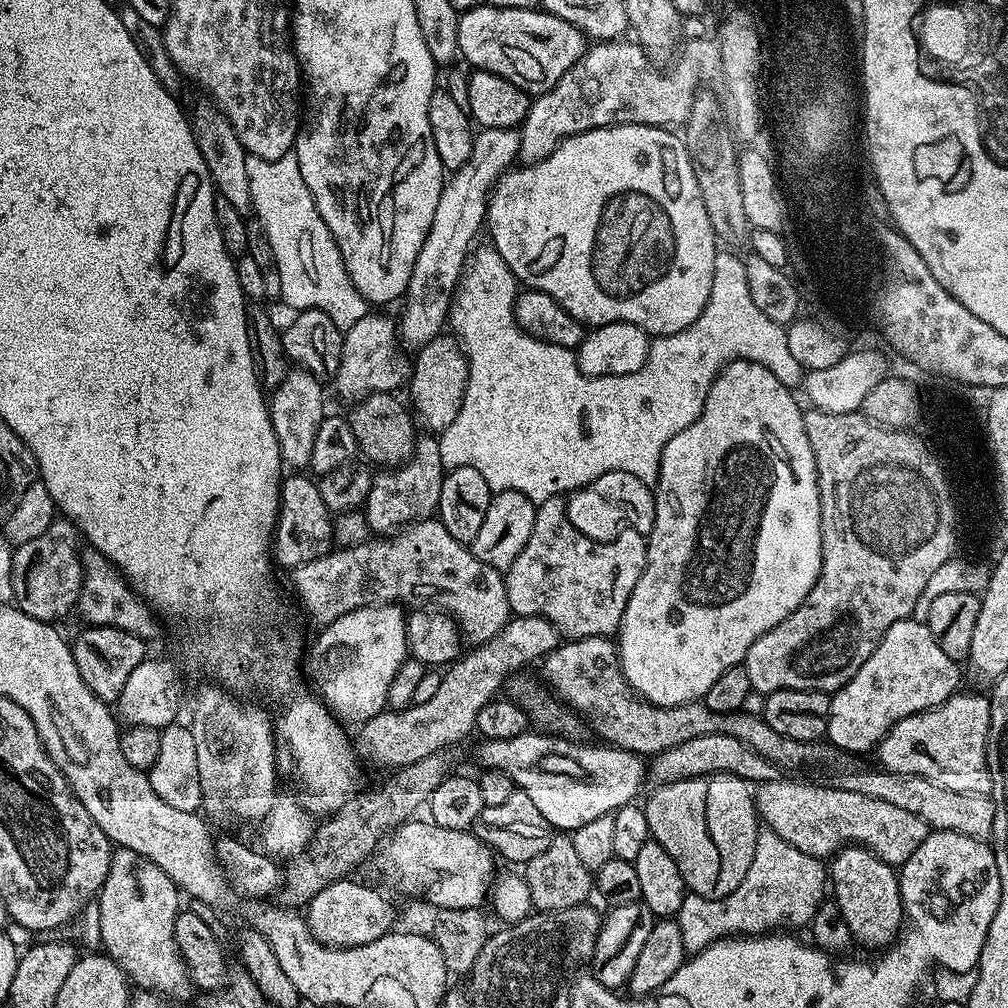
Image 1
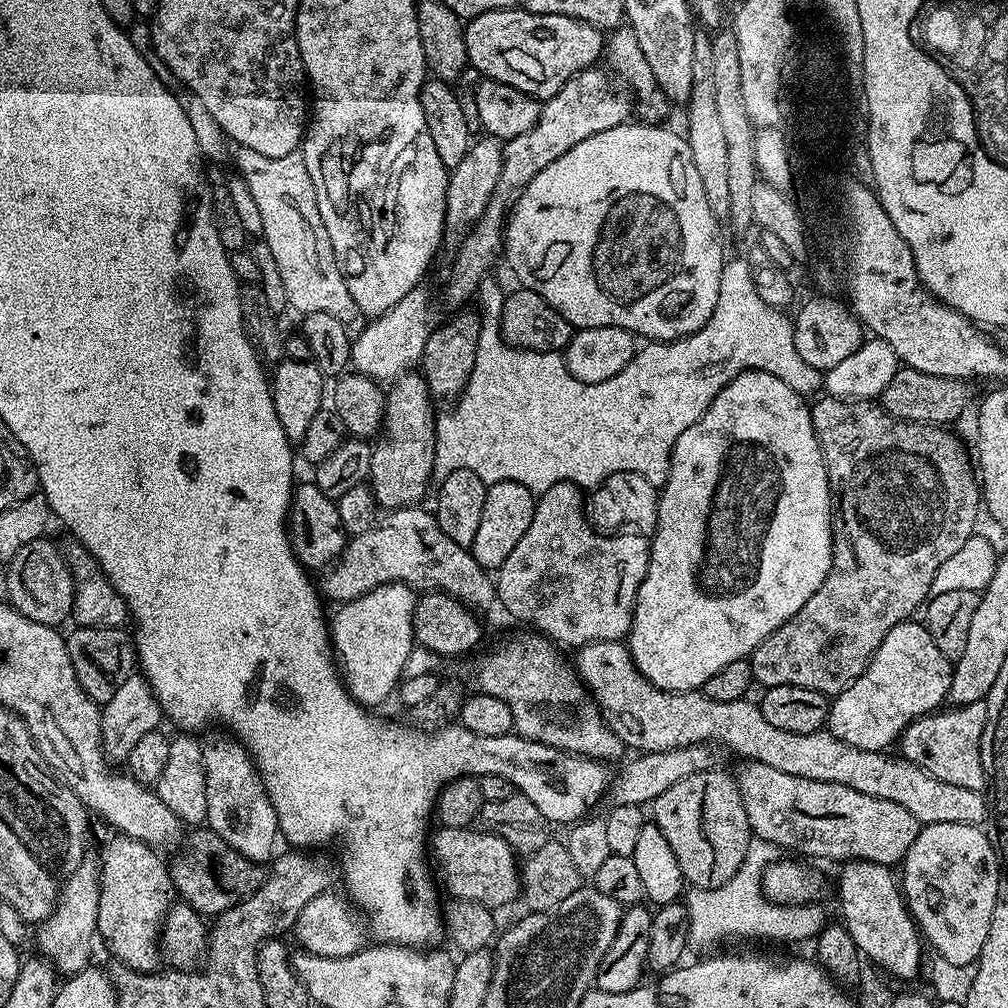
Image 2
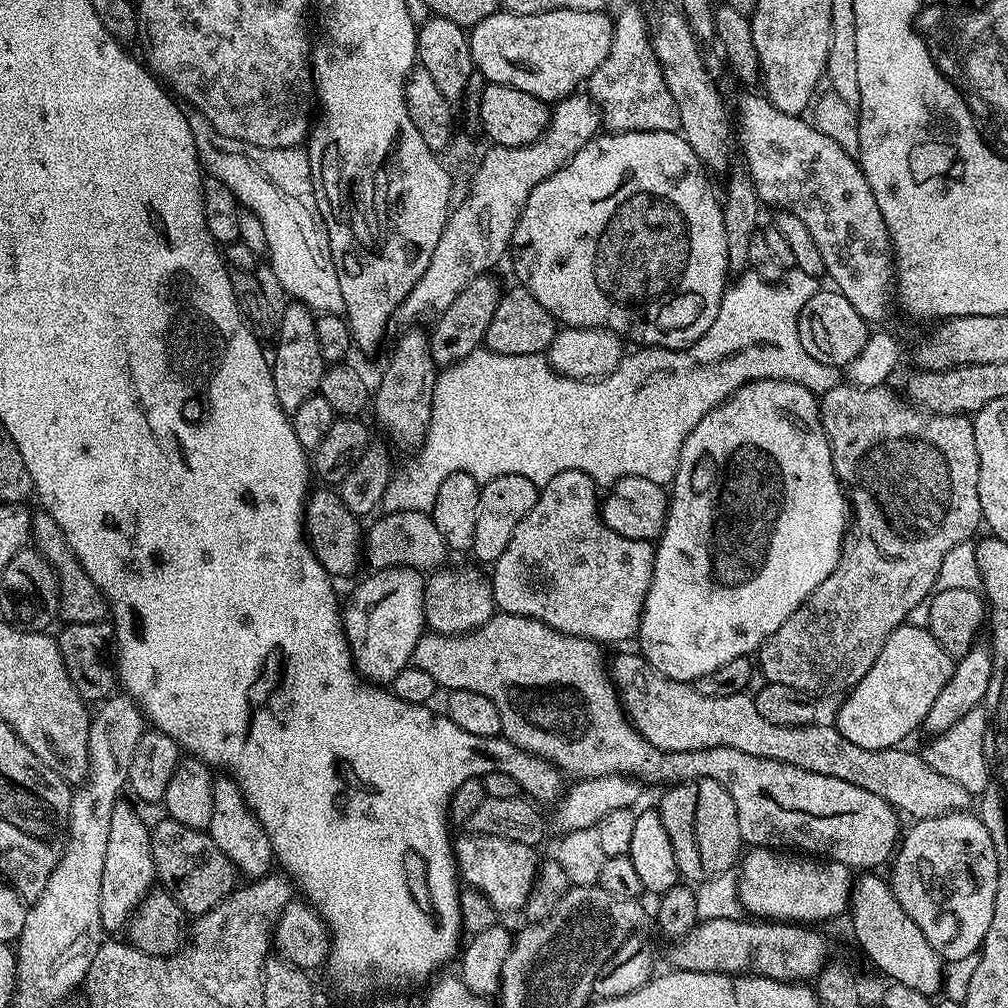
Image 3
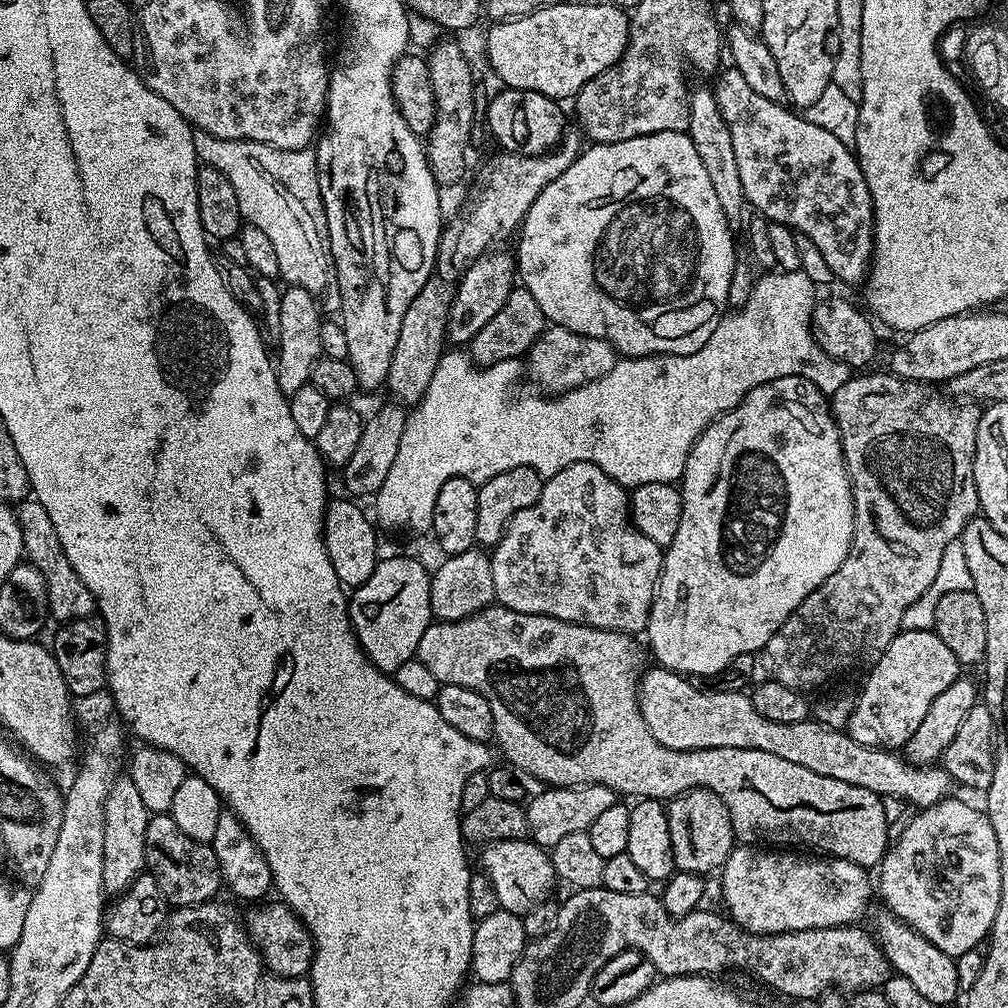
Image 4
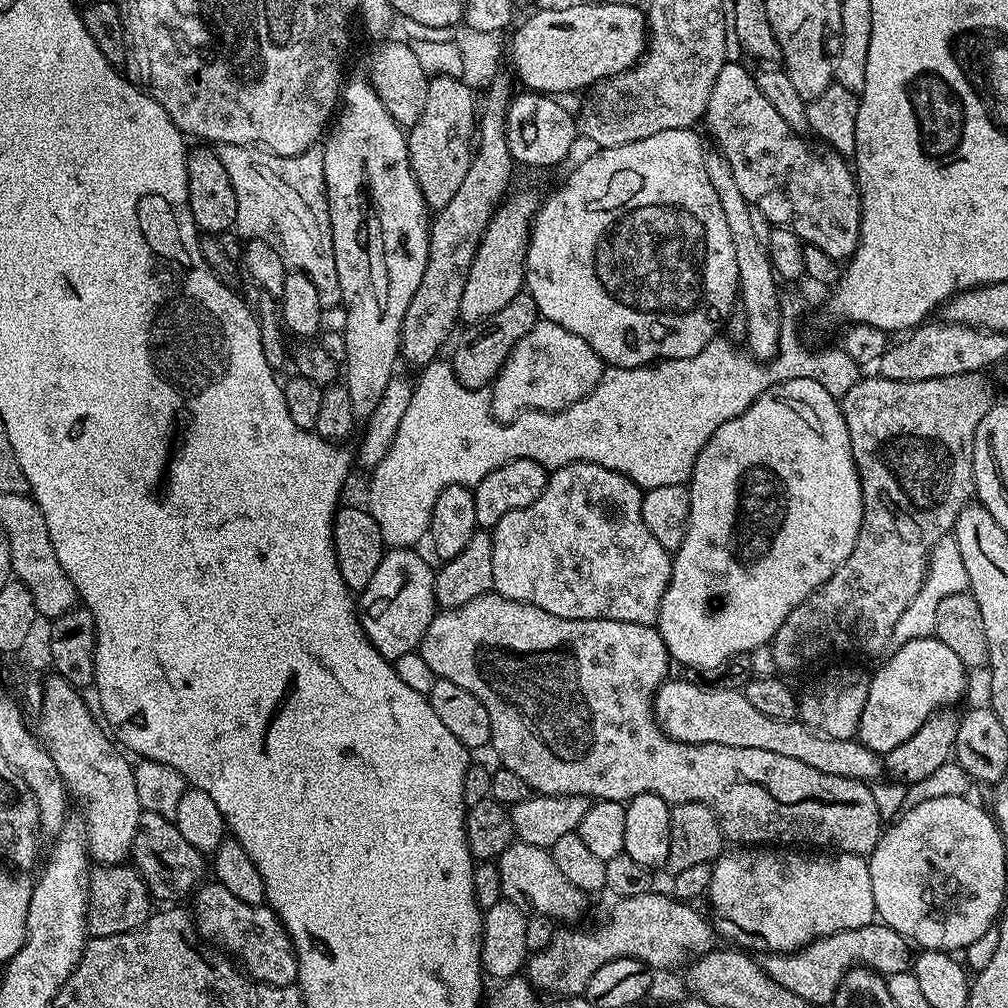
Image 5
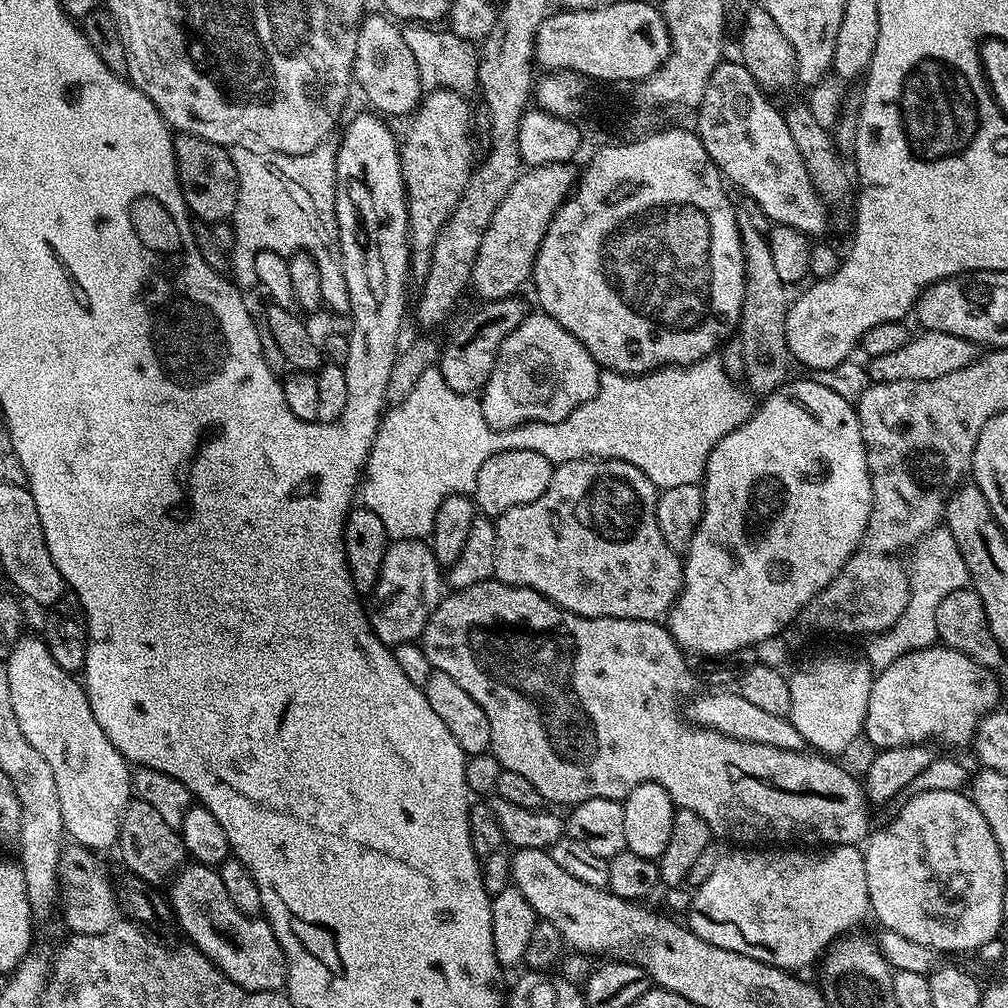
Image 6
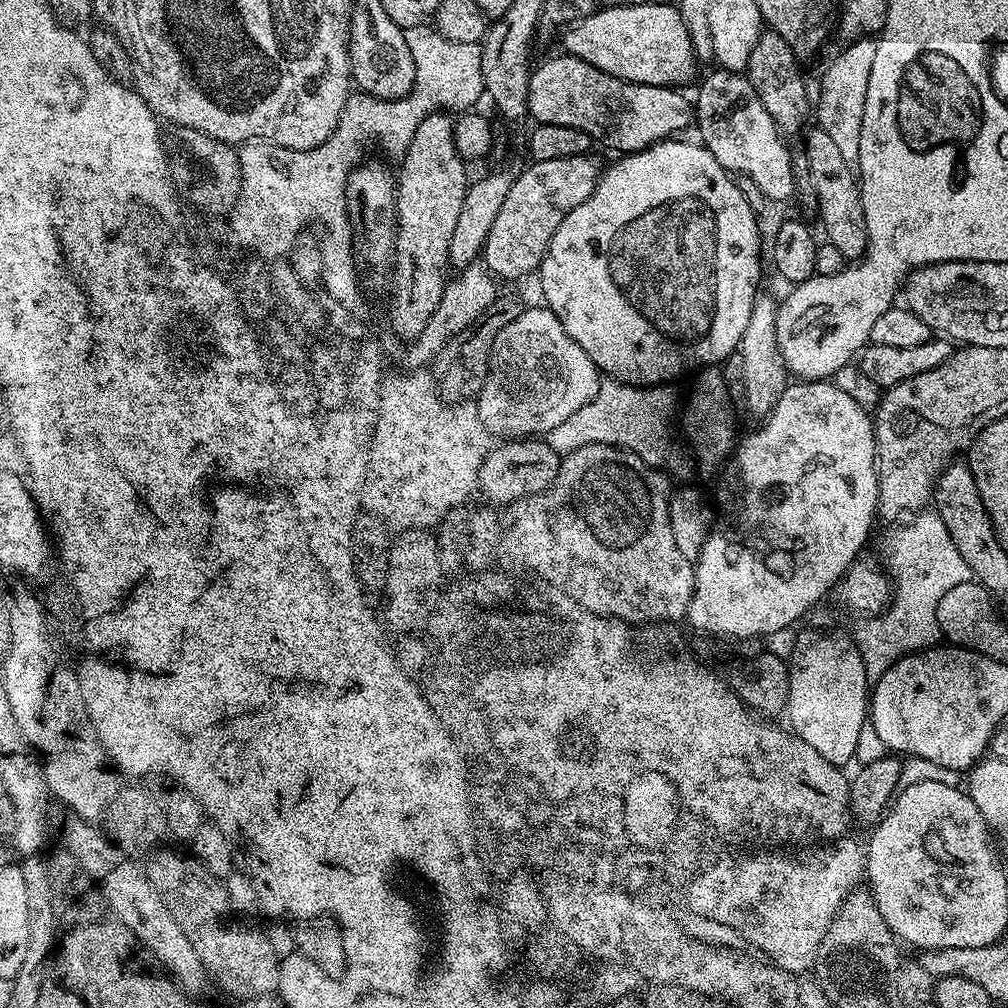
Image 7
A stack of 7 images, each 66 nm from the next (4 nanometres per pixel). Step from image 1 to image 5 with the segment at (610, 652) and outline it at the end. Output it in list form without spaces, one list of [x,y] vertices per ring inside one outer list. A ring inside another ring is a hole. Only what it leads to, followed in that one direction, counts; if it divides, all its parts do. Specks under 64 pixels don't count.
[[[669,678],[661,684],[652,701],[656,711],[656,720],[660,728],[670,737],[683,744],[721,744],[722,746],[742,746],[750,750],[771,750],[774,754],[786,754],[786,758],[798,758],[798,762],[806,762],[806,766],[814,766],[814,770],[822,770],[824,774],[841,776],[851,780],[873,782],[882,776],[882,760],[877,753],[871,752],[860,743],[859,739],[839,740],[823,736],[821,732],[811,728],[803,720],[783,720],[770,718],[770,714],[762,714],[762,710],[754,710],[744,697],[743,691],[732,688],[699,688],[688,680]]]

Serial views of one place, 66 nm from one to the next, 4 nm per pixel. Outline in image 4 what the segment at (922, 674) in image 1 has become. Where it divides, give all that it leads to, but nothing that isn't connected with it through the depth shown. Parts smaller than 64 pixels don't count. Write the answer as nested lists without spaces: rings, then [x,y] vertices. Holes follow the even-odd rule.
[[[901,630],[886,646],[882,658],[867,669],[868,681],[860,697],[855,697],[846,725],[848,735],[867,748],[903,749],[922,718],[926,718],[930,702],[953,684],[961,672],[962,666],[950,654],[950,646],[934,630]]]

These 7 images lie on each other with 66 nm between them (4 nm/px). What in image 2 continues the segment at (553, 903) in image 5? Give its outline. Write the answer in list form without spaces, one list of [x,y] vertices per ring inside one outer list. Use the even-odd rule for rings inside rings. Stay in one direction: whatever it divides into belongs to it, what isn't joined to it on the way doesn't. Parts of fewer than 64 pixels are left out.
[[[440,826],[437,829],[430,836],[430,856],[431,859],[432,856],[436,859],[435,871],[438,873],[439,883],[445,893],[448,891],[449,897],[457,900],[477,900],[493,910],[499,910],[503,904],[508,904],[515,896],[517,899],[521,895],[518,856],[504,839],[487,830],[476,832],[475,827]]]

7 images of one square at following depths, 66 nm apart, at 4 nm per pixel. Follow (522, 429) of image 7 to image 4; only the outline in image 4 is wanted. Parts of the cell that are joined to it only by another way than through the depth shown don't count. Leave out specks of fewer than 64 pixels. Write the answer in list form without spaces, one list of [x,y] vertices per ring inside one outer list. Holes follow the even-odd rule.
[[[545,327],[544,333],[534,342],[534,346],[526,353],[526,372],[532,375],[537,389],[548,394],[569,392],[583,384],[602,378],[602,374],[610,374],[616,365],[618,353],[605,340],[593,336],[574,334],[565,328]],[[528,360],[528,364],[527,364]]]

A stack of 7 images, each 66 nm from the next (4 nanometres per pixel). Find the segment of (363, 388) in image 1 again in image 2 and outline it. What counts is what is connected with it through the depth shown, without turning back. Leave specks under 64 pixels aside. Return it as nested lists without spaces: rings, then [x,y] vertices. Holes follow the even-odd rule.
[[[493,198],[491,201],[488,203],[488,208],[485,210],[485,212],[480,215],[479,220],[476,221],[475,224],[472,225],[471,228],[469,228],[468,232],[466,235],[462,237],[462,239],[459,241],[460,244],[460,249],[457,250],[456,252],[456,257],[453,258],[452,260],[452,269],[449,270],[448,276],[448,285],[445,286],[444,288],[444,293],[441,294],[440,297],[437,298],[436,304],[432,304],[432,296],[430,293],[427,292],[426,289],[424,289],[424,286],[417,286],[414,290],[410,290],[410,294],[406,294],[406,298],[402,298],[402,302],[398,302],[395,304],[393,308],[390,310],[386,310],[385,312],[381,312],[379,316],[369,319],[367,321],[368,325],[365,326],[364,329],[361,330],[360,333],[357,334],[355,333],[354,339],[352,340],[352,358],[350,361],[351,367],[355,369],[355,371],[359,372],[360,375],[362,376],[369,376],[372,380],[377,381],[377,382],[391,382],[396,379],[396,377],[400,376],[403,372],[409,371],[413,366],[419,365],[420,362],[420,355],[422,354],[422,350],[426,346],[426,338],[430,338],[430,334],[432,333],[433,330],[436,328],[440,327],[441,324],[444,323],[446,319],[446,311],[444,312],[444,308],[452,308],[448,310],[460,310],[465,307],[464,300],[468,300],[477,295],[480,283],[484,281],[484,279],[489,275],[488,272],[491,270],[492,267],[495,266],[496,264],[496,259],[501,259],[502,256],[502,249],[504,246],[504,226],[506,223],[506,204],[504,208],[504,204],[502,201],[499,200],[499,198]]]

